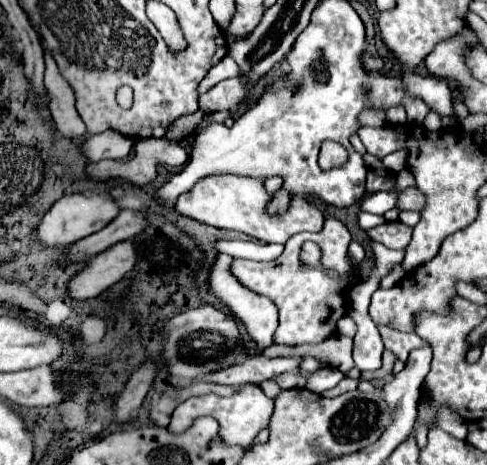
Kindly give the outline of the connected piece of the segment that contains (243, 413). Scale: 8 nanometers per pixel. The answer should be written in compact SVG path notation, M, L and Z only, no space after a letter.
M246 385L238 395L232 395L232 397L218 397L218 395L202 395L202 397L190 397L188 401L180 403L174 413L172 413L172 421L168 425L170 431L178 433L178 431L186 431L192 421L196 417L202 417L202 415L212 415L214 419L220 421L220 433L222 433L222 439L228 443L228 445L252 445L254 439L256 439L256 433L262 429L262 427L268 427L270 423L270 415L274 411L274 401L270 401L262 389L258 385Z

